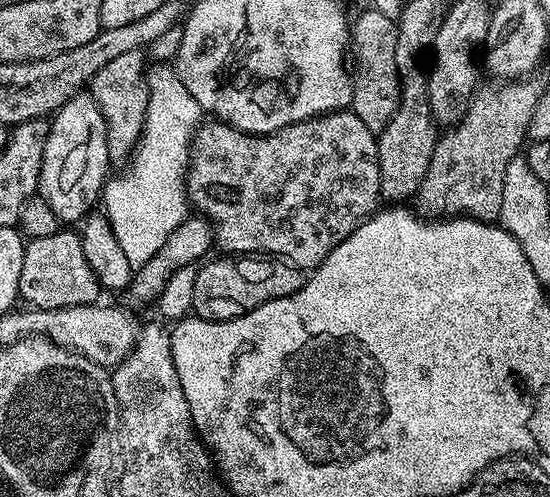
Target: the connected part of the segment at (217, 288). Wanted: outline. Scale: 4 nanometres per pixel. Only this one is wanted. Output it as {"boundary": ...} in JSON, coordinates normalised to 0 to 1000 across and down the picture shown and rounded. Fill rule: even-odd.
{"boundary":[[[442,509],[433,517],[398,519],[405,521],[371,527],[355,545],[347,616],[353,632],[365,642],[429,642],[433,634],[445,634],[489,606],[540,590],[555,567],[553,539],[538,537],[513,517]]]}

